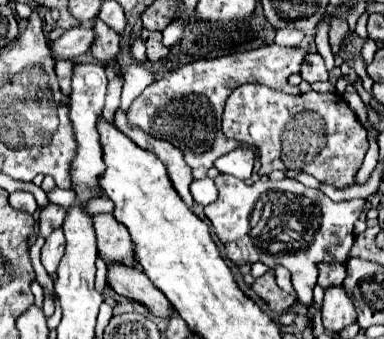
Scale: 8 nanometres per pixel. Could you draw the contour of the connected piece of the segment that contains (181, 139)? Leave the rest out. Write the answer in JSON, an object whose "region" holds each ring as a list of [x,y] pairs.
{"region":[[[271,44],[257,50],[235,52],[215,60],[193,60],[165,74],[161,80],[153,82],[151,86],[147,86],[127,110],[129,122],[153,134],[155,138],[167,140],[173,146],[177,146],[183,152],[185,162],[191,166],[195,180],[207,178],[207,170],[213,166],[213,162],[219,156],[243,144],[243,142],[229,140],[221,132],[223,102],[237,88],[237,80],[263,84],[285,94],[300,94],[298,87],[287,84],[287,78],[299,72],[303,56],[305,50],[301,48],[285,48],[285,46]]]}

